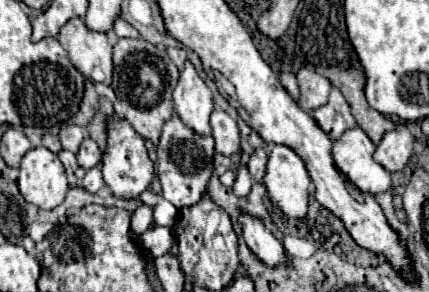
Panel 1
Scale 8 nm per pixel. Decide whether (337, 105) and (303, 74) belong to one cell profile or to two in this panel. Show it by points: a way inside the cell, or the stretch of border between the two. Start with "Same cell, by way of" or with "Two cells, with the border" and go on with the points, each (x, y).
Two cells, with the border (310, 113), (314, 109), (317, 109), (318, 107), (324, 105), (324, 103), (328, 102), (333, 87)

